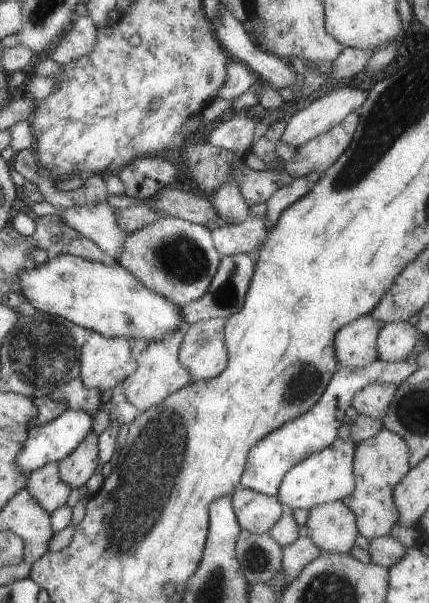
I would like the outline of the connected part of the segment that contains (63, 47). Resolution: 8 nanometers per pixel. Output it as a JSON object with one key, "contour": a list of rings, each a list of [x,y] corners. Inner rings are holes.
{"contour":[[[77,17],[64,38],[57,42],[56,50],[50,56],[58,64],[66,65],[72,60],[88,54],[96,46],[98,28],[89,17]]]}

